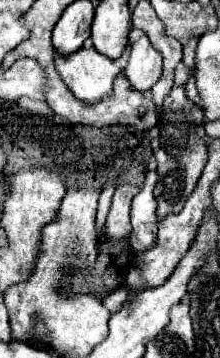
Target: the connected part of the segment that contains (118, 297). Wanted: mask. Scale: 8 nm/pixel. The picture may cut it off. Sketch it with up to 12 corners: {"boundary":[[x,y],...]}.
{"boundary":[[121,286],[107,295],[103,304],[114,314],[127,300],[129,290]]}

